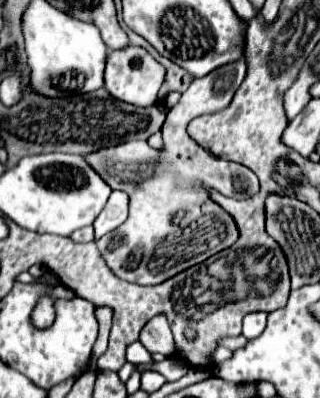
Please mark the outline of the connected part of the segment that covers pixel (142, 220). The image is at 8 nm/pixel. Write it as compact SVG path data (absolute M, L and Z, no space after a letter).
M245 60L221 66L203 78L195 78L173 106L161 128L163 148L155 150L145 140L125 142L85 156L87 162L111 184L113 190L125 190L131 198L129 218L111 234L97 240L97 248L109 268L121 278L137 284L159 284L213 254L231 248L239 238L239 228L231 214L209 196L209 188L241 198L243 184L251 186L251 196L259 192L257 176L243 164L225 162L211 156L187 134L187 124L203 114L215 114L227 108L235 90L246 76Z

